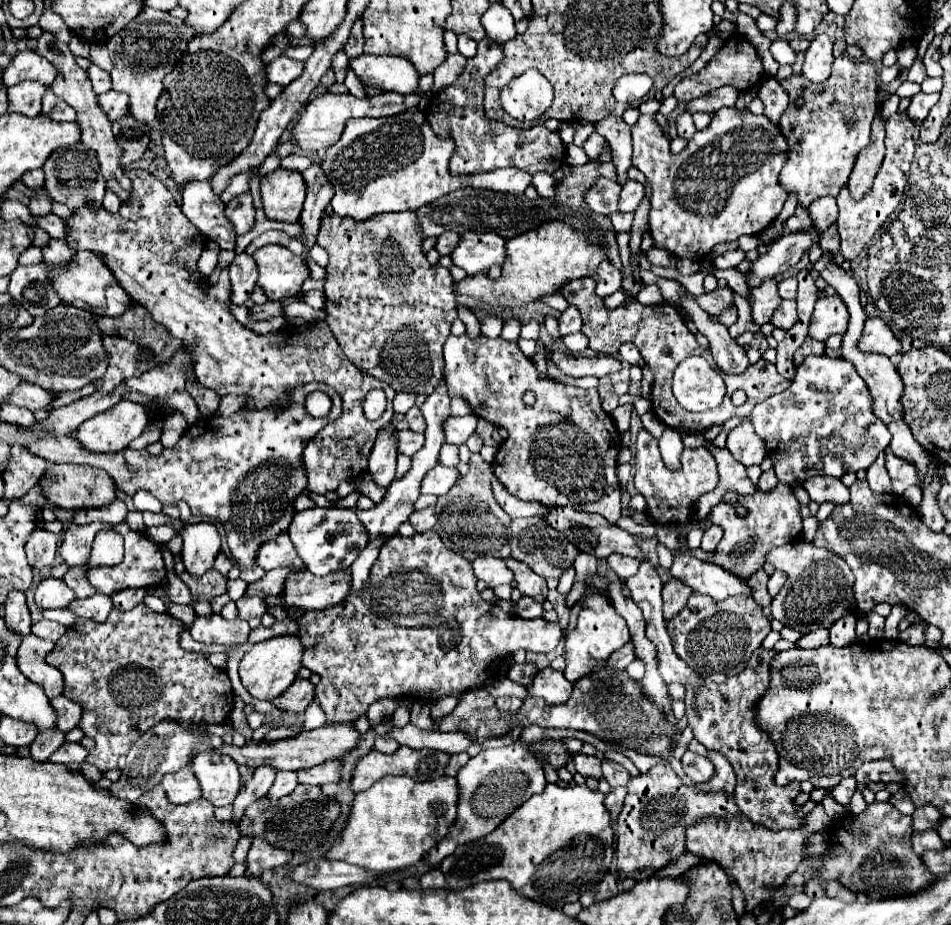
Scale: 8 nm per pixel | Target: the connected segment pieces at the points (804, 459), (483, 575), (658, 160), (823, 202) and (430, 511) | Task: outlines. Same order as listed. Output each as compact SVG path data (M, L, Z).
M805 357L805 361L797 367L797 375L791 387L755 405L751 421L767 445L767 455L773 459L773 469L779 481L787 481L789 485L803 485L803 481L813 475L841 477L843 473L857 473L859 469L867 469L891 441L889 429L871 413L871 395L865 381L859 377L853 363L843 357Z
M487 555L477 557L473 561L473 573L477 579L485 581L489 587L513 583L513 573L505 567L505 561L497 557L487 557Z
M723 107L723 109L719 109L715 113L715 117L709 123L709 127L697 131L693 135L693 139L687 143L687 147L679 155L673 155L671 153L669 139L660 133L660 126L653 119L653 115L641 115L639 121L631 127L631 141L633 141L633 165L639 171L645 173L645 177L647 177L651 189L653 189L653 195L651 195L651 213L649 213L649 233L653 237L653 247L665 249L665 251L669 251L671 255L675 255L679 259L695 259L695 261L699 261L699 259L705 259L713 251L713 247L717 243L729 243L729 241L739 239L741 235L759 235L763 229L769 227L769 223L775 221L775 217L783 209L783 203L787 199L787 193L779 185L777 177L779 177L779 169L783 167L783 161L787 159L787 139L783 137L781 129L775 127L775 125L771 125L771 121L767 121L767 117L763 117L763 115L751 115L749 111L735 109L735 107Z
M823 197L819 201L813 201L809 207L809 215L813 219L813 227L817 233L823 233L837 221L837 203L835 197Z
M425 507L425 509L421 509L421 511L411 513L409 521L413 523L413 527L415 527L417 531L427 531L427 529L431 529L431 527L435 525L435 521L437 521L435 507Z

